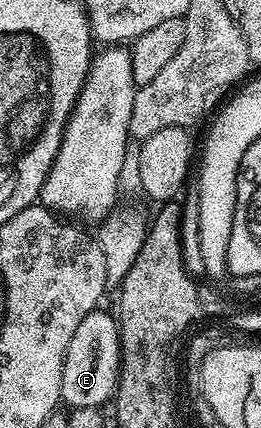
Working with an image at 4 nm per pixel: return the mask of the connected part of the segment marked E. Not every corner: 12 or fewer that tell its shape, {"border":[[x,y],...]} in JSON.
{"border":[[98,307],[79,323],[61,376],[70,410],[104,406],[121,335]]}

